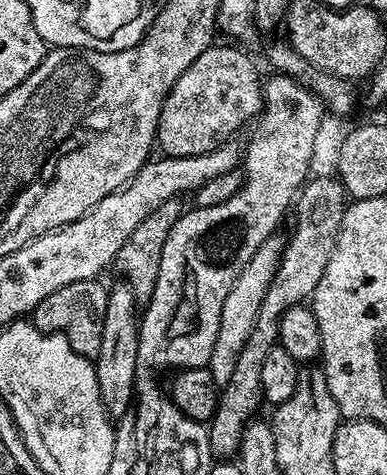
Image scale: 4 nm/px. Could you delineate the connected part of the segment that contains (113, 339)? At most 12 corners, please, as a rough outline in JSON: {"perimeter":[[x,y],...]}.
{"perimeter":[[123,281],[108,290],[93,360],[112,421],[136,398],[140,320]]}

